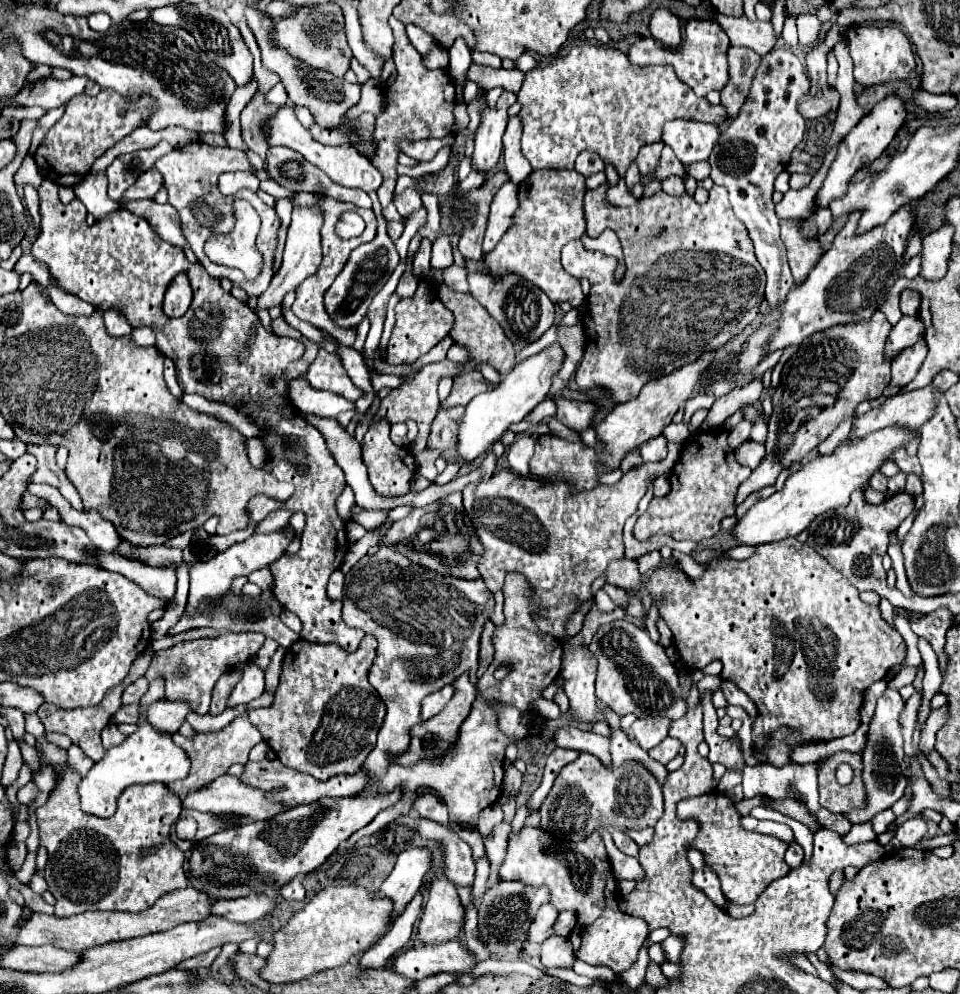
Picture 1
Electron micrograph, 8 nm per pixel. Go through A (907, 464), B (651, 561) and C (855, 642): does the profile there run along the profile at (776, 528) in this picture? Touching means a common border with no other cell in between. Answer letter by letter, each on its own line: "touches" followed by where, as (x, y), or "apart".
A: touches (895, 449)
B: apart
C: touches (775, 542)

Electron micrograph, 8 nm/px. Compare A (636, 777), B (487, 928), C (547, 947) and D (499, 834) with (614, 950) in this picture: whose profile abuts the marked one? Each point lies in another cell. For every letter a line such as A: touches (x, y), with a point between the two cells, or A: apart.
A: touches (566, 839)
B: touches (529, 885)
C: touches (572, 946)
D: touches (504, 855)

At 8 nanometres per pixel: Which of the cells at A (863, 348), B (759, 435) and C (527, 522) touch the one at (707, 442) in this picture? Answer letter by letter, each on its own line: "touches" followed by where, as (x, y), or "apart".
A: touches (740, 485)
B: apart
C: touches (677, 460)

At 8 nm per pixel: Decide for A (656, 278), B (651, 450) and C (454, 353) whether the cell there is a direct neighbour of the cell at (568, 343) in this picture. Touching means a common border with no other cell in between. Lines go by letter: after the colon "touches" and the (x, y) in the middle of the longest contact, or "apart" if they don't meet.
A: touches (580, 359)
B: apart
C: apart

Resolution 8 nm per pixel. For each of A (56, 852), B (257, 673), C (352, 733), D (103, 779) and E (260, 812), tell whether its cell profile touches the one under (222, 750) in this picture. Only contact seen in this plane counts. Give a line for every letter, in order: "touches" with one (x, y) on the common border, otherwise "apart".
A: touches (173, 793)
B: touches (256, 698)
C: touches (256, 709)
D: touches (188, 758)
E: touches (204, 785)

